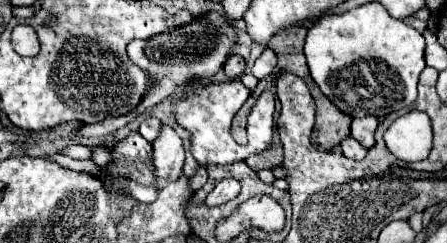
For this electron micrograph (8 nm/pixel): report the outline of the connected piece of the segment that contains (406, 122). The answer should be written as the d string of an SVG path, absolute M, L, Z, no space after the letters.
M409 111L385 131L387 149L403 161L423 161L431 151L431 121L423 111Z

